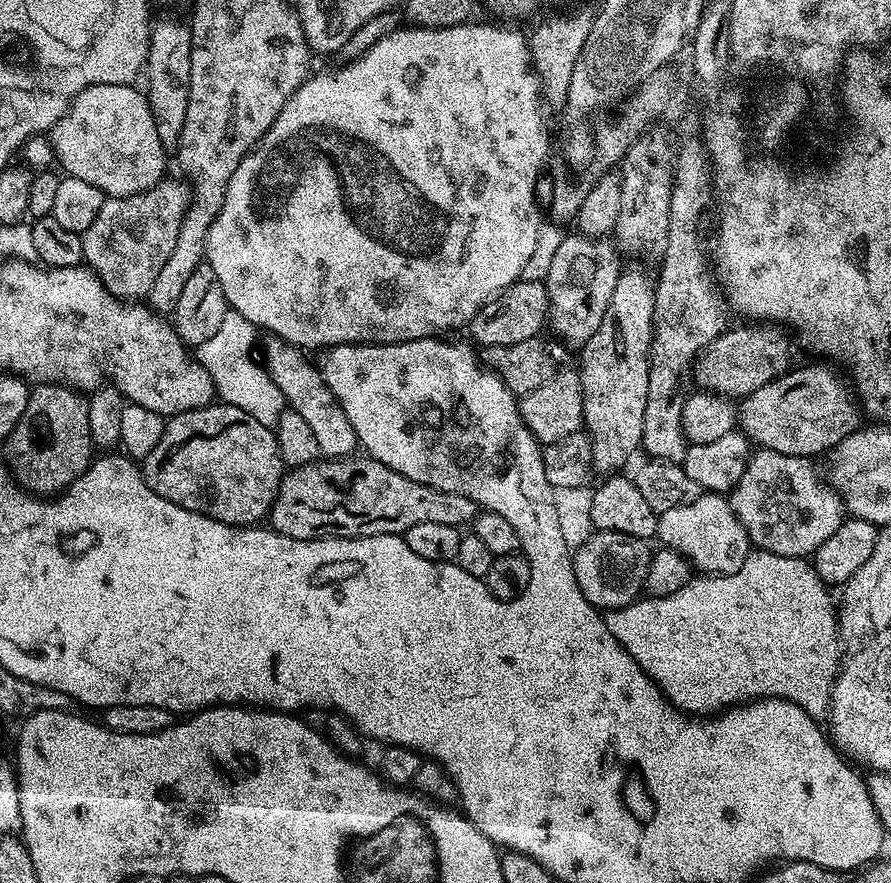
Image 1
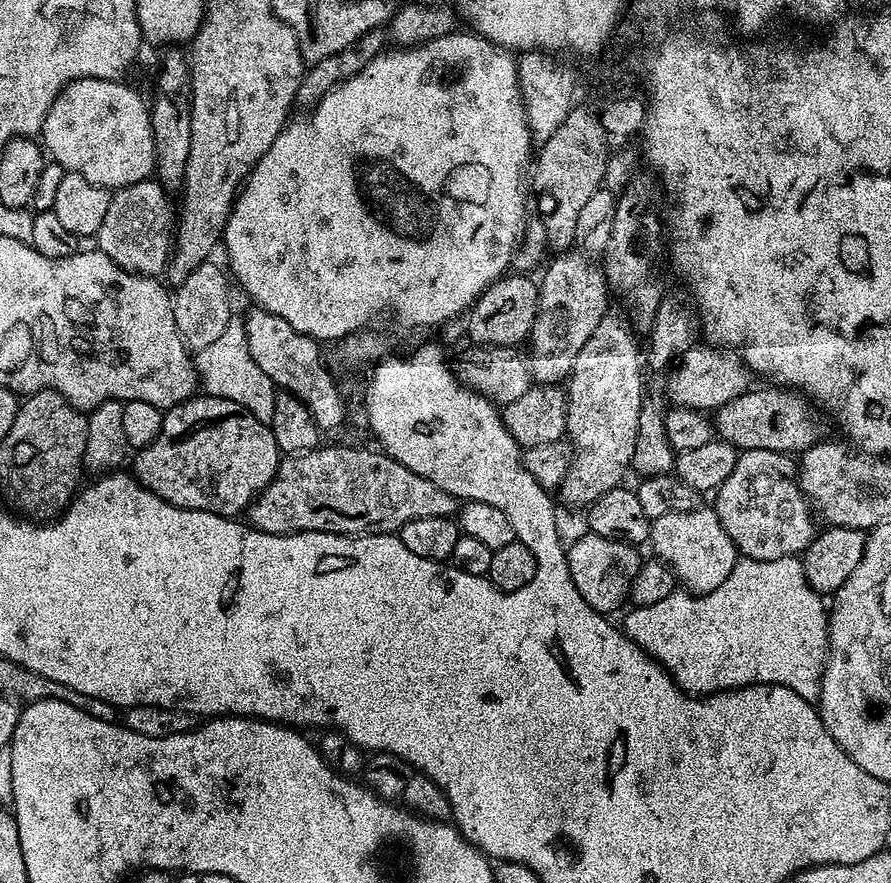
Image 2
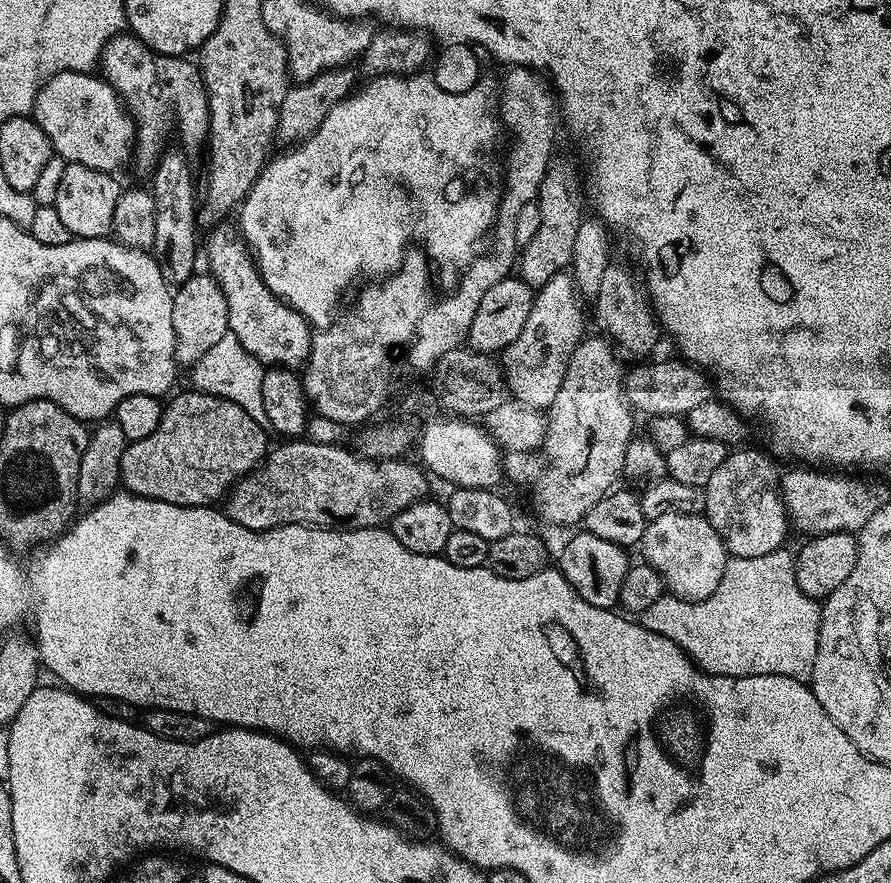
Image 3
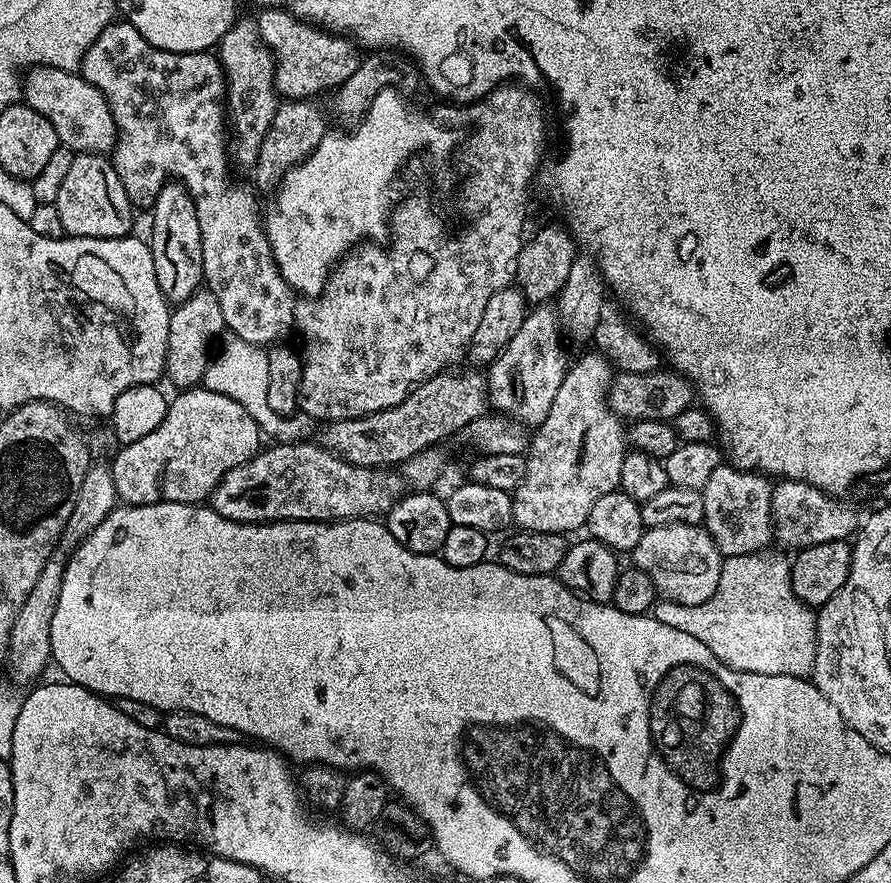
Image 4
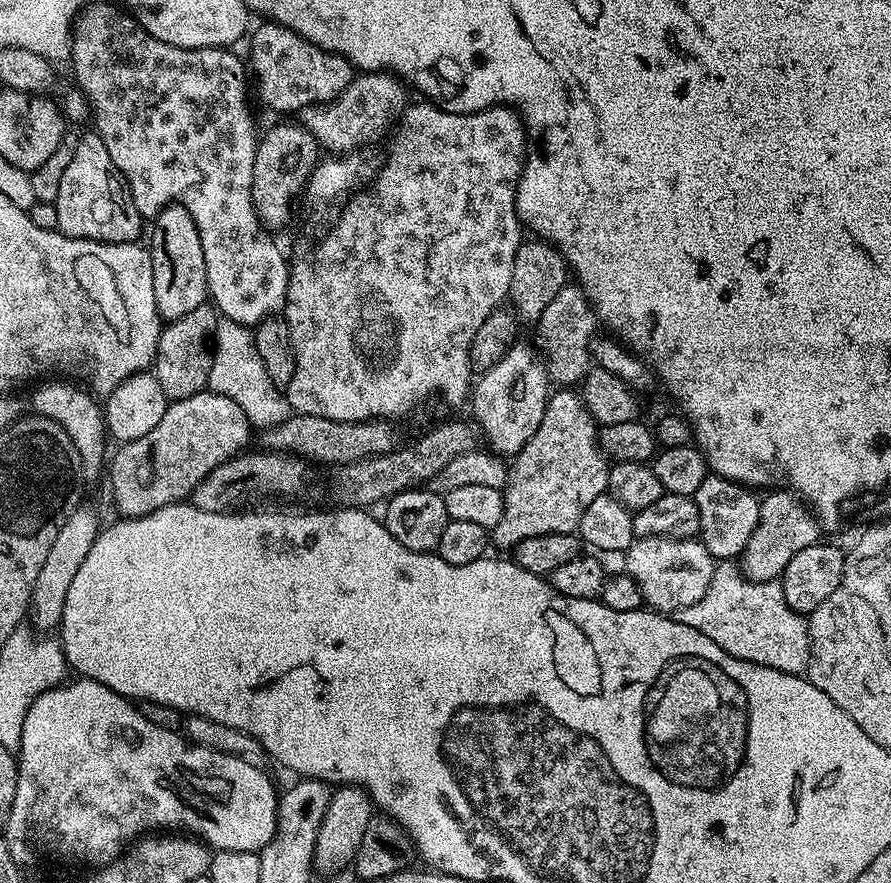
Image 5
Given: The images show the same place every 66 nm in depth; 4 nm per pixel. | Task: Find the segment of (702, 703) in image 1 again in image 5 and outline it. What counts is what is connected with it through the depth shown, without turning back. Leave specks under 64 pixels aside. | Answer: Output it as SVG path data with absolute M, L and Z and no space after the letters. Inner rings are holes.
M721 560L714 570L714 578L710 578L710 586L706 590L706 594L702 594L702 598L698 602L694 602L694 606L686 606L682 610L674 613L674 619L682 622L682 626L690 626L694 630L698 630L702 634L706 634L706 638L710 638L710 642L718 642L718 646L722 646L722 650L726 650L726 654L730 654L739 660L746 662L754 662L762 666L770 666L774 670L782 670L789 672L795 676L807 673L808 663L810 662L810 638L808 637L808 622L801 613L795 612L786 602L786 594L782 594L782 586L779 580L767 580L766 582L754 582L749 576L744 575L743 568L740 567L736 560Z

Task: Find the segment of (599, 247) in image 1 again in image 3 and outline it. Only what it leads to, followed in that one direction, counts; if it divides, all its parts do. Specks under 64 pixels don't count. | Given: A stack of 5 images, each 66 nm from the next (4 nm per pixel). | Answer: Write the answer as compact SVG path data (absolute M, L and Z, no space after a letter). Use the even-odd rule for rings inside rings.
M567 271L554 274L545 285L535 289L522 334L502 353L508 391L526 406L547 410L552 407L554 398L558 398L570 358L586 336L583 303L580 289Z

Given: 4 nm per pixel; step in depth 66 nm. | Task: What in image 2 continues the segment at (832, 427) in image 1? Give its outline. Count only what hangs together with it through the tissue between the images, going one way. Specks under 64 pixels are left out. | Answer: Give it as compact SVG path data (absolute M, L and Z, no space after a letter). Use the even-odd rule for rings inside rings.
M764 386L768 388L756 388L744 392L738 398L726 402L714 412L714 432L719 439L732 444L740 452L746 450L774 450L799 454L805 452L810 446L821 443L820 420L816 417L813 401L805 393L799 390L785 388L783 386Z

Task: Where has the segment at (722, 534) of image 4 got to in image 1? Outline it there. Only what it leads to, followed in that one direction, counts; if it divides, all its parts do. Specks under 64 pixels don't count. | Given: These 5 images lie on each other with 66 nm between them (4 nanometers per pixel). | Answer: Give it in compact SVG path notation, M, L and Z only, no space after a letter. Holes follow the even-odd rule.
M756 448L749 455L742 478L732 487L730 503L738 522L742 522L749 545L753 549L770 554L808 558L816 553L822 542L826 542L826 538L830 538L830 534L834 534L834 530L838 530L840 524L844 523L846 513L840 495L822 475L821 469L819 472L812 464L815 463L809 457L778 454L778 450L765 448Z

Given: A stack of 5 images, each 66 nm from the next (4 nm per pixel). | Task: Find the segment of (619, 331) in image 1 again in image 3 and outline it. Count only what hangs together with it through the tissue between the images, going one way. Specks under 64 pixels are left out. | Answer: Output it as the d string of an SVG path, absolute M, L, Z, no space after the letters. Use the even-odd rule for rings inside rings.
M600 334L595 335L581 340L574 350L568 363L566 378L562 378L558 398L554 398L552 407L546 412L547 424L542 445L542 455L546 463L542 478L534 486L534 492L536 512L548 524L579 525L590 506L594 506L594 502L598 502L598 498L602 498L607 492L613 491L619 485L616 483L621 483L626 462L626 446L634 435L634 412L629 408L624 393L626 372L623 367L620 369L621 357L611 340Z

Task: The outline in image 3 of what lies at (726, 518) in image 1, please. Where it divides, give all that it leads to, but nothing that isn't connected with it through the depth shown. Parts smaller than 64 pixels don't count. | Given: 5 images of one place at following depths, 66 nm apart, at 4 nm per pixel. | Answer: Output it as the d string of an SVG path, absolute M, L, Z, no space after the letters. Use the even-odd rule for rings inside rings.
M662 514L662 518L648 521L638 551L644 555L643 563L654 566L662 574L664 587L671 595L690 602L710 598L718 590L722 570L726 570L730 559L722 538L718 538L718 530L710 526L705 516L694 514Z

